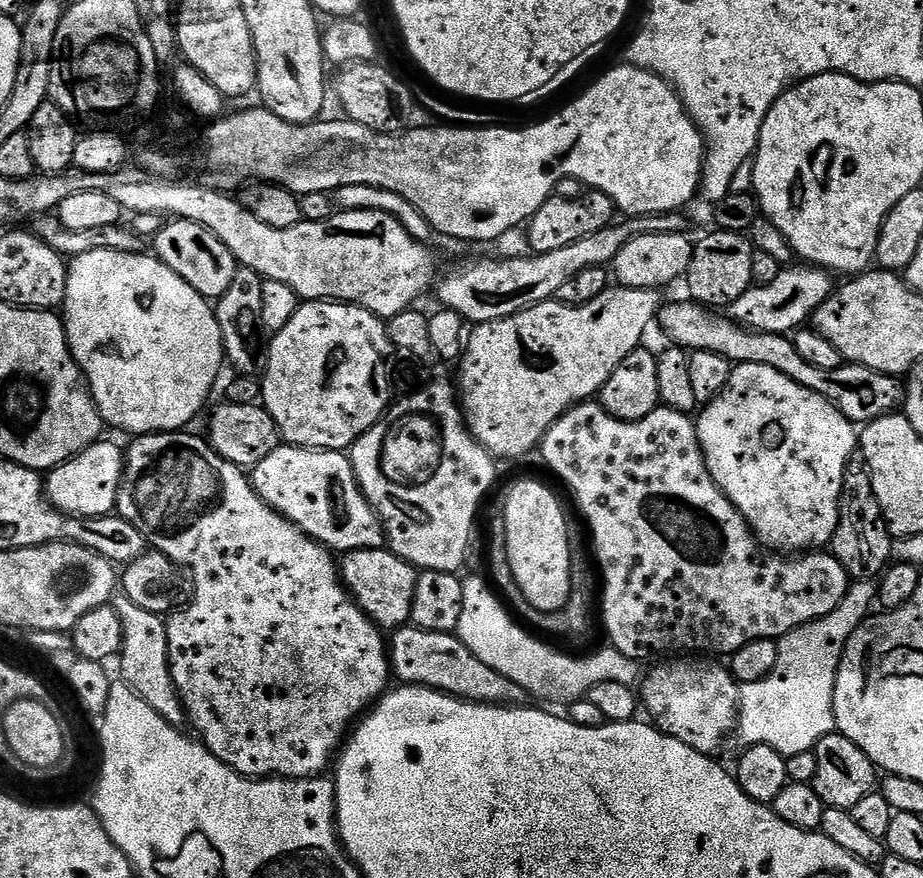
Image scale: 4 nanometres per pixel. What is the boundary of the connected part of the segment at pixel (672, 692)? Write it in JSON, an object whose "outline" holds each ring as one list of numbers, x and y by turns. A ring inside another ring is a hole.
{"outline":[[672,658,669,664,660,664,638,688,638,696,642,701,642,708,648,711,647,719,655,727,668,736,686,742,694,750,705,754,716,754,724,744,728,735,733,735,740,715,740,689,738,681,733,678,731,671,724,668,723,663,713,662,708,658]]}

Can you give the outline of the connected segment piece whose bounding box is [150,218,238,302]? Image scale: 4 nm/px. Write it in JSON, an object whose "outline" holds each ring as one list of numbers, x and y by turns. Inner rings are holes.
{"outline":[[172,218,164,222,156,235,151,237,150,248,156,259,170,266,182,282,194,286,194,290,198,290,198,294,205,296,209,302,219,300,238,267,234,254,230,254,230,250,226,250,226,246,222,246,210,230,206,230,206,226,198,226,198,222,189,220]]}

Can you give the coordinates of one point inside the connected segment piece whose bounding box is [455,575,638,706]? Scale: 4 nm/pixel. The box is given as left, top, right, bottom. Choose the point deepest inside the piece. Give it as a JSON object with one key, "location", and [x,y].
{"location":[486,627]}

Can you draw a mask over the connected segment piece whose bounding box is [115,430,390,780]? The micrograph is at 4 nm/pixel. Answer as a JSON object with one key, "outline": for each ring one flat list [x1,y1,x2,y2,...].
{"outline":[[191,431,151,432,148,436,137,436,126,448,124,475,120,477,120,489,116,495,115,511,121,520,130,522,144,535,145,541,155,551,170,559,181,569,192,571,190,575,190,599,183,610,167,617,168,665,172,685,180,696,187,723,199,743,208,749,214,758,230,766,241,776,249,778,287,778,307,780,321,775,324,767,333,763,338,749,346,739,346,733,354,721,365,715,372,705,389,691,390,661,386,647,386,636,367,614,362,612,344,587,337,561,324,545,311,540,308,535,280,516,260,495,252,489,245,469,226,462,218,455,207,439,191,436]]}

